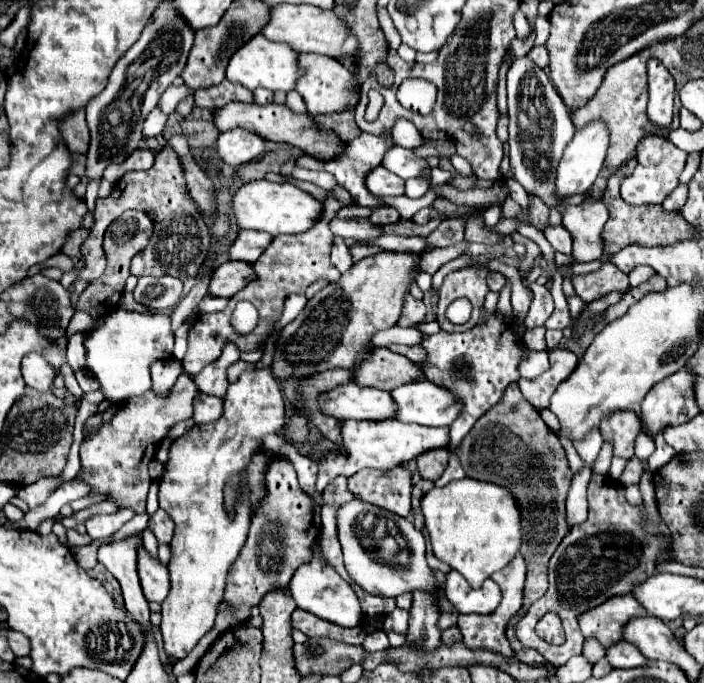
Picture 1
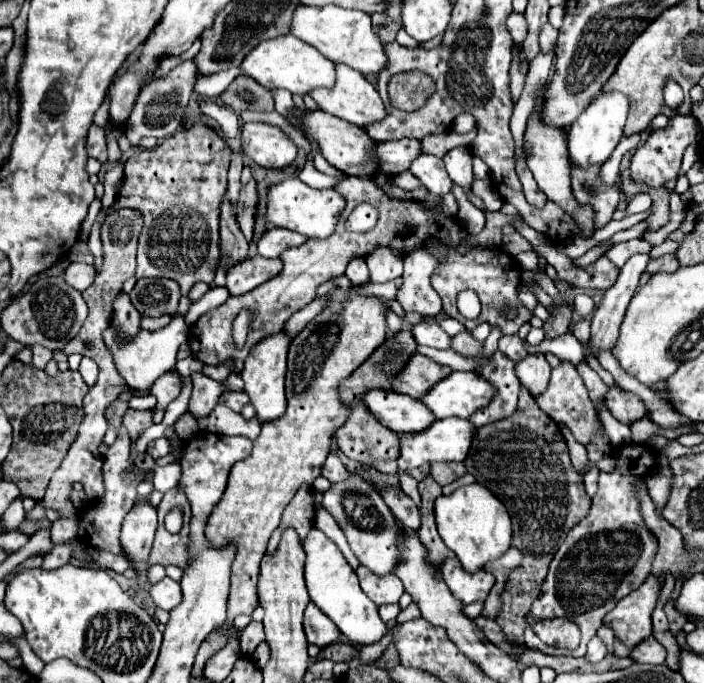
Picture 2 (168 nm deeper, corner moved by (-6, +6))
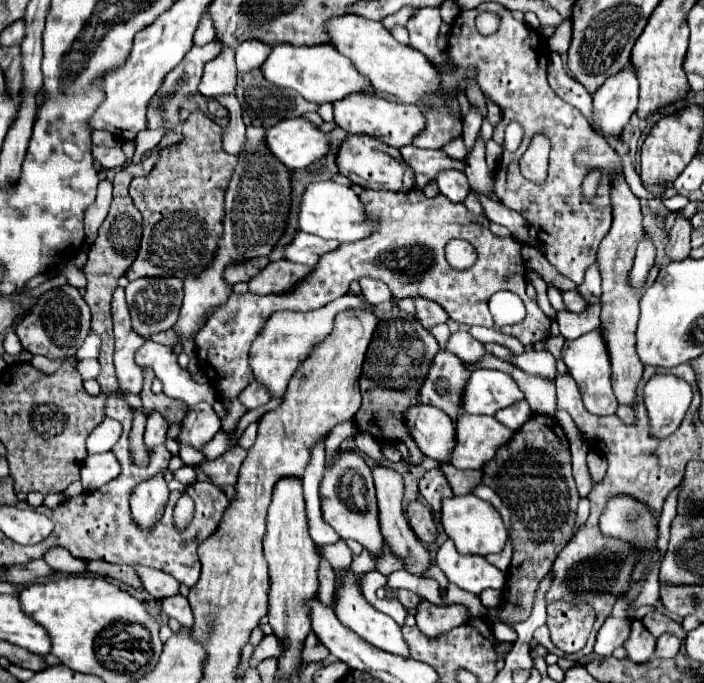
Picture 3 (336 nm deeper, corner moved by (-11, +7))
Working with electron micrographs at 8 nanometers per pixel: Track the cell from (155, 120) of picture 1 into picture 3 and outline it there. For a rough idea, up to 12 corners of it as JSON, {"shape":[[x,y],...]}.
{"shape":[[219,42],[193,46],[147,106],[147,128],[175,130]]}

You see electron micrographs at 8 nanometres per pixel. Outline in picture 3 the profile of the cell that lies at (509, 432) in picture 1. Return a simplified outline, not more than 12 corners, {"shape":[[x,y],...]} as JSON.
{"shape":[[555,418],[483,464],[511,512],[497,618],[529,618],[573,536],[579,492]]}

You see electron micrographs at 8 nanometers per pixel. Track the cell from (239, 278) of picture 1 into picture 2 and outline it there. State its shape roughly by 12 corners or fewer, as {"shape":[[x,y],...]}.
{"shape":[[246,259],[228,269],[230,295],[244,295],[282,271],[280,259]]}

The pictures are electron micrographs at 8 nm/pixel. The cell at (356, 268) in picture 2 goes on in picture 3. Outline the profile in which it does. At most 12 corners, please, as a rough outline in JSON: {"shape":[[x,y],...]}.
{"shape":[[375,278],[359,280],[369,304],[391,300],[391,290]]}

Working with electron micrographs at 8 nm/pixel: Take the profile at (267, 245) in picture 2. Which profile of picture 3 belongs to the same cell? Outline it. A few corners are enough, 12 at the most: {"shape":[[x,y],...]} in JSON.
{"shape":[[297,232],[285,246],[291,262],[315,266],[323,252],[335,250],[337,240]]}

